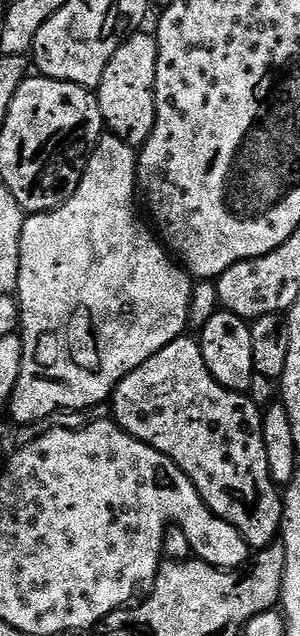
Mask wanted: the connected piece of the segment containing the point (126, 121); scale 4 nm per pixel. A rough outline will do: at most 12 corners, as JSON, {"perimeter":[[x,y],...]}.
{"perimeter":[[136,31],[97,90],[106,132],[132,147],[153,135],[159,48]]}

